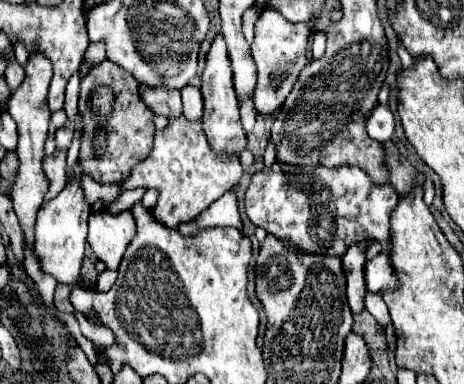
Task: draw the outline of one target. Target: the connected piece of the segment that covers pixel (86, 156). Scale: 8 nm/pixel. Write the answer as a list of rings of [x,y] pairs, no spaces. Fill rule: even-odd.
[[[103,60],[101,64],[95,66],[95,70],[81,80],[81,98],[79,98],[79,110],[85,110],[83,120],[85,120],[85,130],[83,130],[83,138],[81,138],[81,154],[79,160],[83,164],[83,170],[87,176],[91,176],[93,180],[105,184],[105,182],[123,182],[125,178],[129,178],[131,168],[137,162],[143,162],[151,150],[153,150],[153,136],[155,136],[155,124],[153,124],[153,110],[141,100],[139,96],[139,84],[135,82],[135,78],[121,70],[117,64]],[[97,86],[111,86],[113,88],[113,96],[115,96],[115,104],[113,104],[113,112],[107,118],[105,124],[105,134],[107,136],[107,146],[105,152],[101,156],[95,156],[95,134],[97,134],[97,120],[89,108],[89,100],[91,100],[91,92]]]

